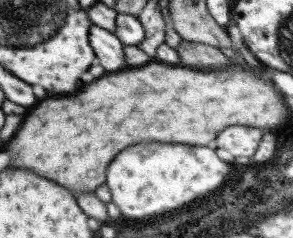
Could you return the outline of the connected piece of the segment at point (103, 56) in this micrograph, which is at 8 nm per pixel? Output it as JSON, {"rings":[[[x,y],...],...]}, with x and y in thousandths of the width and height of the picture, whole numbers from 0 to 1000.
{"rings":[[[314,105],[304,172],[324,231],[341,244],[341,273],[355,277],[355,294],[403,307],[437,290],[420,214],[423,189],[392,143],[341,109]]]}

